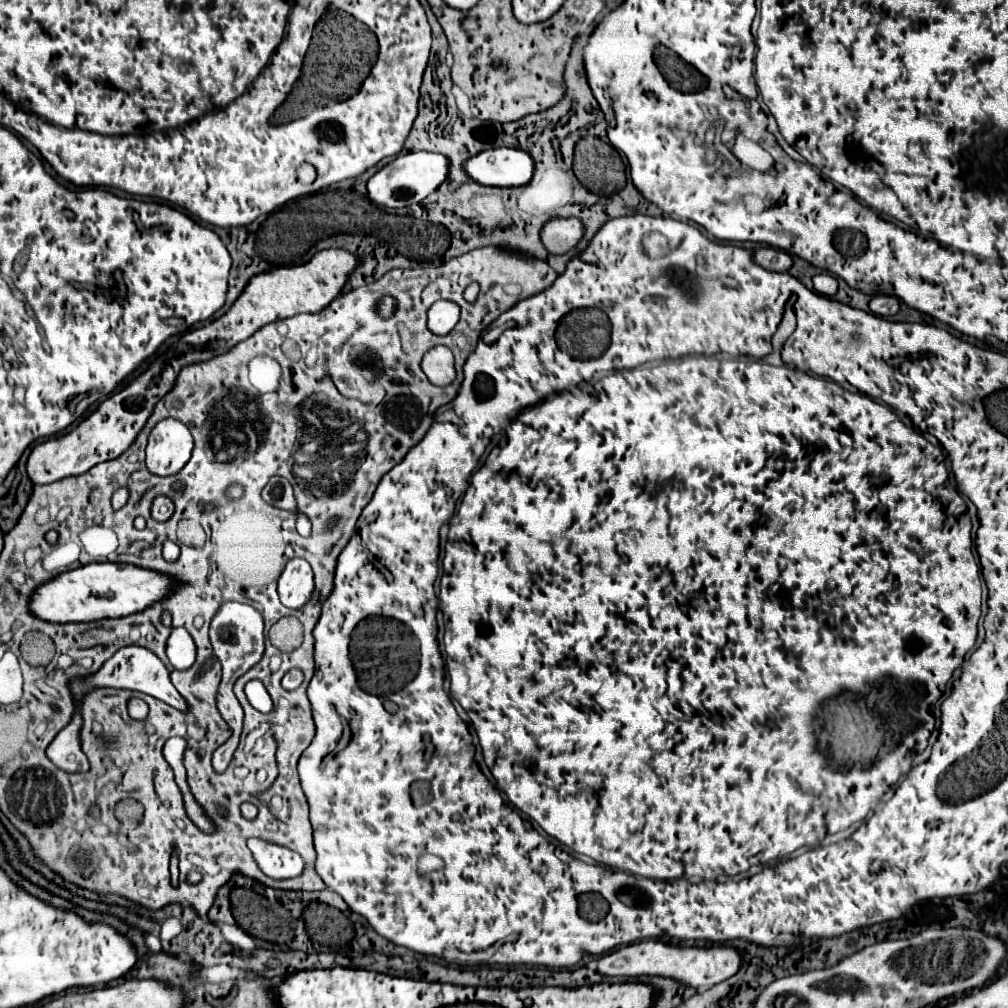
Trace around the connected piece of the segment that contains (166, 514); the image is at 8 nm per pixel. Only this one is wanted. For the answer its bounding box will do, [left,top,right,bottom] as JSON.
[150,495,174,521]

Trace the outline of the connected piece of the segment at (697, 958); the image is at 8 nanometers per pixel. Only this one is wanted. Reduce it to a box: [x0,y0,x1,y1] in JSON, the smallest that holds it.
[596,941,740,989]

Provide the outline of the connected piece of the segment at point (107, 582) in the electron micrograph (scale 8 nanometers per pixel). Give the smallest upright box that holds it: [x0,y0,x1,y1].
[28,563,174,623]

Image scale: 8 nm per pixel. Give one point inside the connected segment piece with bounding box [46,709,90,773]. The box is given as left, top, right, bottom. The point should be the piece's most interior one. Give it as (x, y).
(65, 751)

